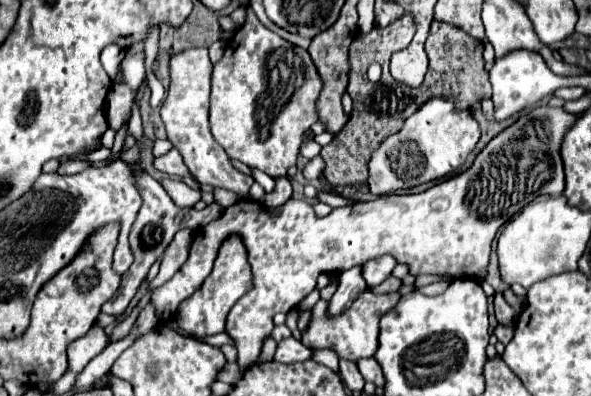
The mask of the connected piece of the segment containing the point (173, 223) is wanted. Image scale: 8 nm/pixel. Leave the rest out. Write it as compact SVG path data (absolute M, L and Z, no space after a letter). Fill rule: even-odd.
M132 146L132 148L128 148L128 150L122 150L120 160L126 162L128 166L132 166L132 170L134 170L136 186L138 186L140 196L142 196L142 208L140 208L138 218L136 218L136 222L134 222L134 226L132 226L132 232L130 232L130 248L132 248L132 254L134 254L134 264L132 264L132 266L128 268L128 272L122 276L120 290L114 294L114 298L102 306L102 310L104 310L106 314L110 314L110 316L122 316L122 314L128 310L128 306L130 306L132 298L136 296L138 286L140 286L142 280L146 278L150 266L164 254L164 250L168 248L168 244L172 242L172 238L174 238L174 234L176 234L178 230L182 230L182 228L194 228L194 230L198 230L200 226L206 226L208 222L220 218L220 214L224 212L224 208L218 206L216 202L210 204L210 206L206 206L204 210L194 210L194 208L180 208L180 206L176 206L176 204L172 202L172 198L166 194L166 190L142 168L142 160L140 160L140 150L138 150L138 146Z

